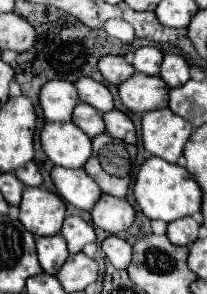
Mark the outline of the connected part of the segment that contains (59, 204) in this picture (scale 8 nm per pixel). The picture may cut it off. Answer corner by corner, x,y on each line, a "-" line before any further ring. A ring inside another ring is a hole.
27,187
19,209
19,221
37,237
57,235
67,211
65,201
45,187

